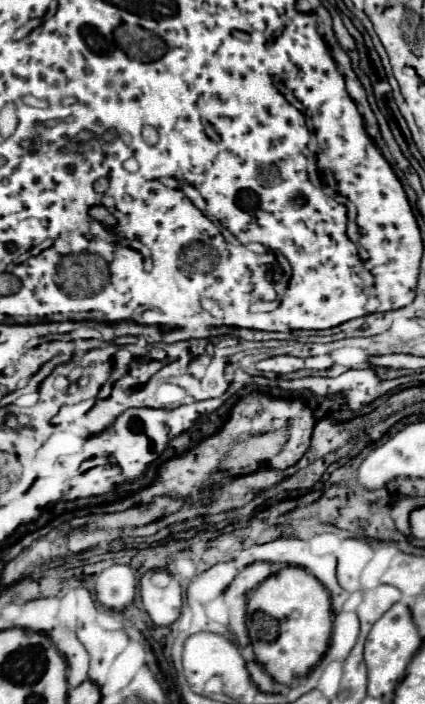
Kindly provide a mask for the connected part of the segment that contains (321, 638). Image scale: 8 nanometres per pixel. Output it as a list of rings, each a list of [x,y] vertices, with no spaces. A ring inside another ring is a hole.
[[[283,568],[277,576],[269,576],[253,592],[247,604],[247,628],[257,662],[279,684],[291,684],[293,678],[307,676],[323,658],[333,626],[331,598],[325,586],[303,568]],[[271,618],[277,622],[273,628]]]

